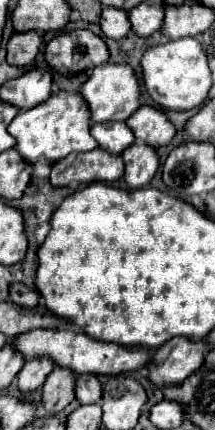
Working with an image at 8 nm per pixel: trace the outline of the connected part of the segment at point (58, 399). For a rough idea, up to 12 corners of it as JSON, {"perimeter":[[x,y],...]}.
{"perimeter":[[56,365],[44,383],[44,407],[58,413],[76,397],[74,373]]}

